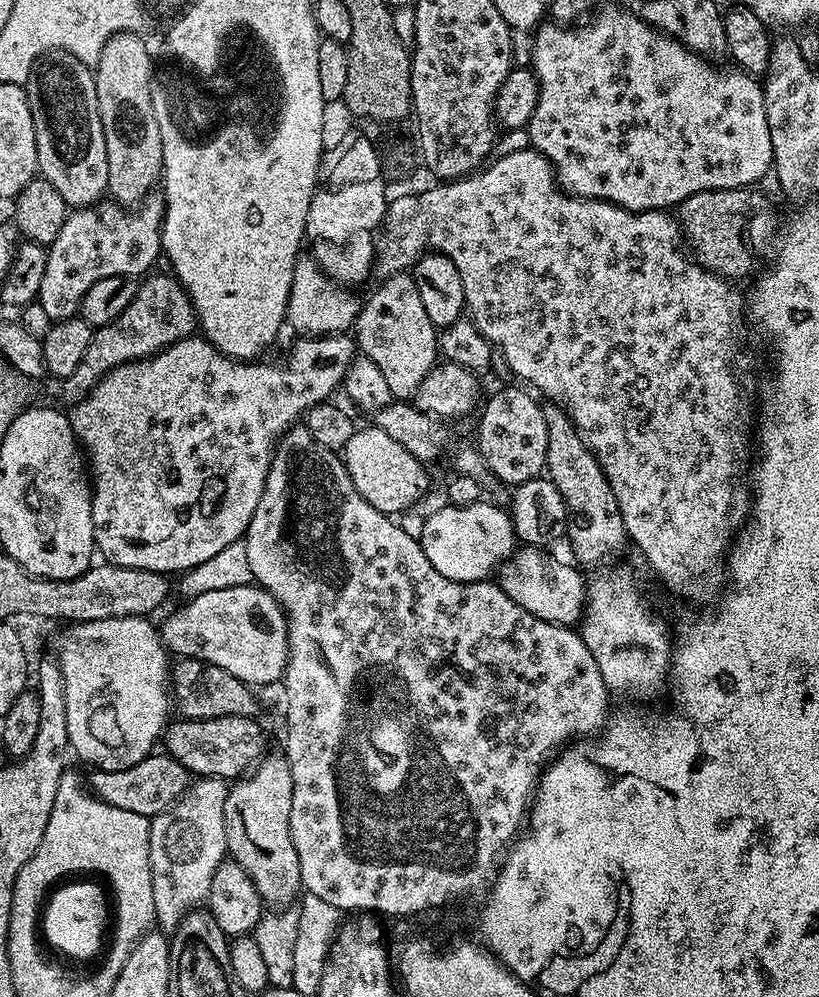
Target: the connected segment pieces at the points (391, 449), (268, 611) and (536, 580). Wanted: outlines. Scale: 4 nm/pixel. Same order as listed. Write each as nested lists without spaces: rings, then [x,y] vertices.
[[[375,426],[357,427],[356,433],[346,442],[342,459],[358,494],[366,498],[374,510],[385,514],[404,514],[424,496],[428,488],[428,472],[425,461],[414,458],[406,446],[394,442],[386,430]]]
[[[255,583],[193,596],[177,612],[170,613],[158,631],[173,657],[222,666],[249,686],[277,683],[288,666],[288,618],[284,607]]]
[[[521,547],[500,565],[498,583],[515,604],[534,614],[534,618],[542,618],[551,624],[572,626],[584,615],[586,576],[575,563],[563,564],[550,553],[542,548]]]

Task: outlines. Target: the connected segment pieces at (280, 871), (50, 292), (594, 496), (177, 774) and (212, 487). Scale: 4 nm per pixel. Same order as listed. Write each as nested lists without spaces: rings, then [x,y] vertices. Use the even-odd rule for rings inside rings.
[[[268,754],[252,769],[247,778],[237,779],[229,787],[224,807],[228,856],[235,860],[238,866],[242,866],[246,874],[250,874],[250,882],[254,882],[254,890],[258,890],[261,901],[272,910],[287,909],[293,903],[291,900],[295,901],[302,892],[298,850],[294,850],[294,842],[290,834],[290,802],[293,798],[294,778],[290,774],[288,757],[283,754],[277,756]]]
[[[160,194],[147,196],[135,210],[115,202],[101,202],[90,208],[69,211],[66,222],[62,222],[62,230],[58,230],[58,238],[46,248],[48,261],[38,301],[50,320],[73,319],[79,313],[82,298],[86,298],[86,290],[90,290],[94,282],[102,282],[102,278],[140,278],[151,273],[152,263],[162,256],[160,233],[163,226],[164,197]],[[60,248],[84,248],[84,264],[64,265]]]
[[[548,406],[544,408],[546,418],[546,479],[558,486],[562,502],[566,502],[568,527],[566,541],[572,547],[575,563],[585,569],[595,569],[603,565],[611,556],[623,550],[628,540],[622,514],[618,510],[618,498],[610,490],[606,476],[596,462],[596,456],[588,449],[588,443],[580,436],[563,408]]]
[[[156,752],[142,762],[126,770],[95,769],[91,773],[90,791],[102,802],[118,806],[120,810],[129,810],[149,818],[169,808],[185,791],[190,783],[190,773],[176,759],[164,752]]]
[[[193,334],[178,341],[163,352],[147,359],[135,360],[129,364],[119,364],[97,383],[96,387],[82,400],[71,405],[70,419],[77,441],[86,449],[90,461],[90,483],[92,486],[92,521],[96,552],[107,563],[118,566],[130,566],[142,570],[154,570],[165,574],[183,574],[194,566],[202,566],[214,558],[226,546],[237,543],[247,532],[254,510],[258,510],[258,498],[266,486],[266,474],[270,470],[272,454],[276,451],[276,442],[316,404],[323,404],[332,391],[339,389],[344,382],[344,375],[358,356],[358,345],[351,335],[306,336],[295,341],[292,353],[288,356],[288,368],[275,368],[264,362],[245,362],[222,354],[203,335]]]

